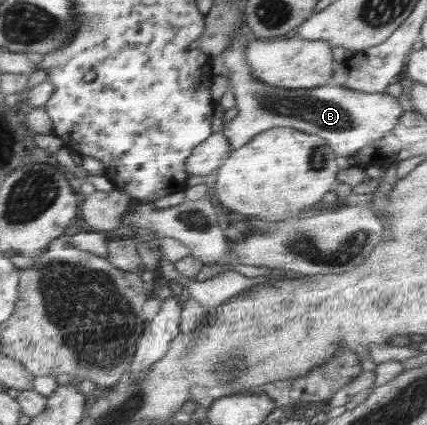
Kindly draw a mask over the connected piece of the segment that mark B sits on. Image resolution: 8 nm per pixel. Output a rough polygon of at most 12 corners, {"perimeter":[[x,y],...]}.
{"perimeter":[[245,23],[221,52],[237,115],[231,150],[291,127],[350,157],[397,125],[386,93],[276,89],[245,61]]}

